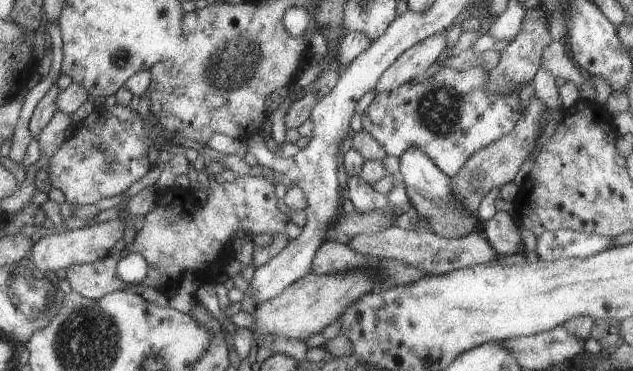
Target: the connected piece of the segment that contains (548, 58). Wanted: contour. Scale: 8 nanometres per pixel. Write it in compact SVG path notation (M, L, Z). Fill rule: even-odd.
M549 40L542 50L540 60L542 67L555 78L571 81L577 89L582 85L588 86L588 78L573 65L563 42Z

